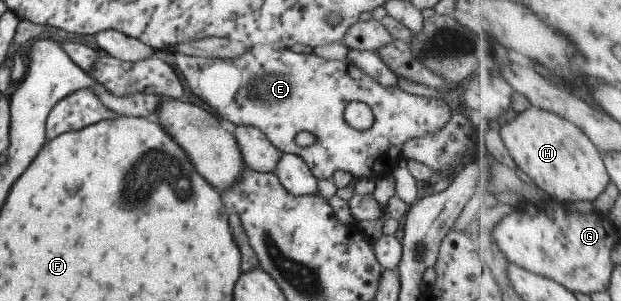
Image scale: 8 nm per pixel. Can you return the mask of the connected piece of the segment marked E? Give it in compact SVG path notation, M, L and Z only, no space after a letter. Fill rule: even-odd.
M275 43L251 46L251 48L248 49L244 55L234 57L234 59L192 57L192 55L184 54L176 55L174 65L176 65L176 69L180 71L180 75L182 75L184 81L186 81L186 85L192 94L204 101L208 107L214 109L214 113L216 113L218 117L222 117L222 119L226 119L226 121L230 121L230 123L233 123L234 125L250 125L252 127L256 127L256 129L260 130L266 136L266 139L268 139L268 141L275 148L277 148L280 153L292 153L294 155L298 155L298 157L301 157L302 161L308 166L308 169L312 172L312 175L316 179L329 179L334 171L340 170L350 173L355 180L376 180L378 177L382 177L382 175L391 172L394 163L396 163L398 159L404 157L401 153L401 149L402 145L408 142L408 139L432 135L434 131L438 131L438 129L440 129L440 127L446 123L449 115L451 114L451 110L446 103L446 100L443 98L438 97L438 99L430 99L430 97L422 97L417 94L404 93L404 91L402 91L402 89L399 87L382 87L382 85L380 85L376 79L372 79L372 77L368 77L366 73L362 73L362 71L360 71L356 65L350 65L346 58L342 59L342 61L324 61L324 59L320 59L320 57L314 55L313 52L304 54L293 53L289 48L282 49L282 47L278 47L278 44ZM350 101L364 102L370 108L373 122L368 129L365 129L364 131L356 131L356 129L352 129L352 127L348 127L348 125L344 123L342 111L344 111L346 103L350 103ZM300 131L312 133L312 135L317 138L316 144L308 147L300 147L296 145L294 143L294 136Z

